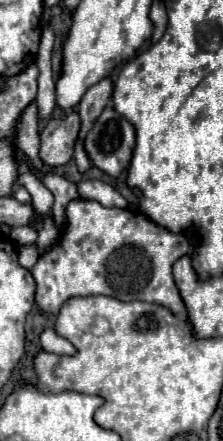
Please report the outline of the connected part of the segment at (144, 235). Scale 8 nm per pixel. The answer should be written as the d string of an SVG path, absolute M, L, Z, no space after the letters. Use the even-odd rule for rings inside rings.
M72 200L66 208L68 228L60 236L58 244L42 254L30 274L36 280L36 304L48 314L58 314L60 306L72 296L114 296L118 300L144 300L156 302L170 308L180 316L180 292L172 278L172 264L190 252L190 242L184 234L168 232L166 228L154 224L142 212L130 212L120 208L106 208L94 200Z

